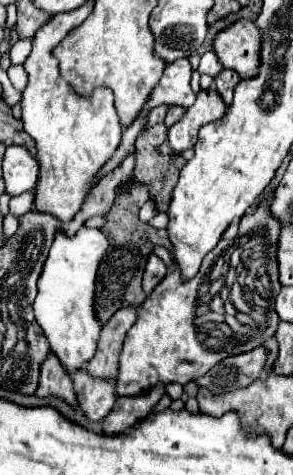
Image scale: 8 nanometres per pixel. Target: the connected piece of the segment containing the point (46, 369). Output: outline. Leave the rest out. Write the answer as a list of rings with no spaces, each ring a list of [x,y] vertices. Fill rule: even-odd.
[[[54,353],[48,355],[48,359],[44,361],[44,365],[40,369],[38,395],[44,395],[44,397],[54,395],[54,397],[60,397],[62,401],[66,401],[70,407],[76,407],[76,395],[72,391],[72,379],[64,371],[64,367],[60,365],[60,361],[56,359]]]

